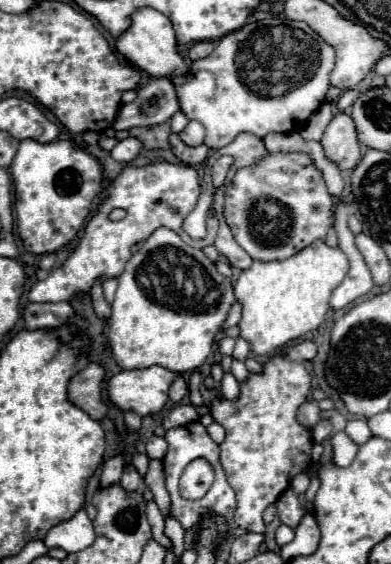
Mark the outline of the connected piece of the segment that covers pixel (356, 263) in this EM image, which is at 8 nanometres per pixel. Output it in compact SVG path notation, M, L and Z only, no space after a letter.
M340 203L335 213L337 241L339 241L339 247L343 249L343 253L349 257L351 269L349 269L347 277L343 279L343 283L331 295L331 307L333 309L347 307L357 297L369 293L373 289L373 285L375 285L373 279L371 279L371 273L369 273L369 269L367 269L365 261L363 261L363 255L359 253L359 249L353 243L355 235L347 227L347 215L354 212L355 205Z

